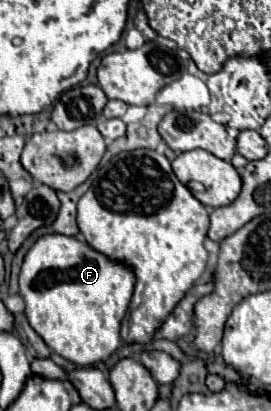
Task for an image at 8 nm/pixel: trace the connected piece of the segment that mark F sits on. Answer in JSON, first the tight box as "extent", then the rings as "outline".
{"extent":[20,233,136,367],"outline":[[[60,233],[38,237],[20,271],[20,295],[26,303],[28,323],[52,351],[82,367],[106,361],[120,347],[120,325],[134,283],[136,277],[130,265],[112,261],[88,243]]]}

